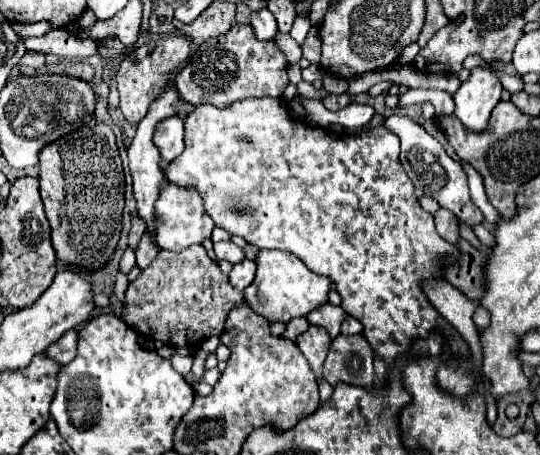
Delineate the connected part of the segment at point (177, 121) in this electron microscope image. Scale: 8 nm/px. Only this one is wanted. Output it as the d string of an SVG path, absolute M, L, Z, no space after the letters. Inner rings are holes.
M178 116L162 120L156 128L154 144L166 162L172 162L176 156L180 156L184 150L184 120Z

